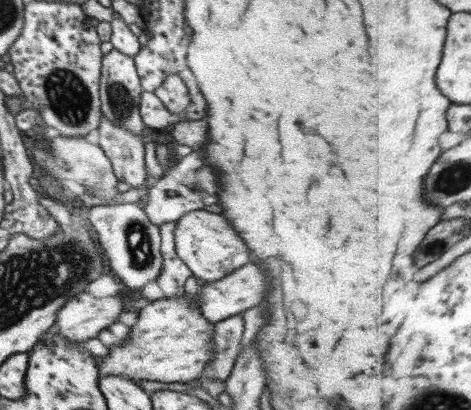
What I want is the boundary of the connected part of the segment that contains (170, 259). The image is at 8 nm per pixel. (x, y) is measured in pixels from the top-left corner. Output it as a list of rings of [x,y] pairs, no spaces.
[[[169,221],[159,225],[160,245],[162,263],[159,274],[155,281],[156,285],[163,291],[163,298],[171,298],[182,295],[184,281],[191,275],[191,271],[184,262],[175,254],[174,228],[177,221]]]

